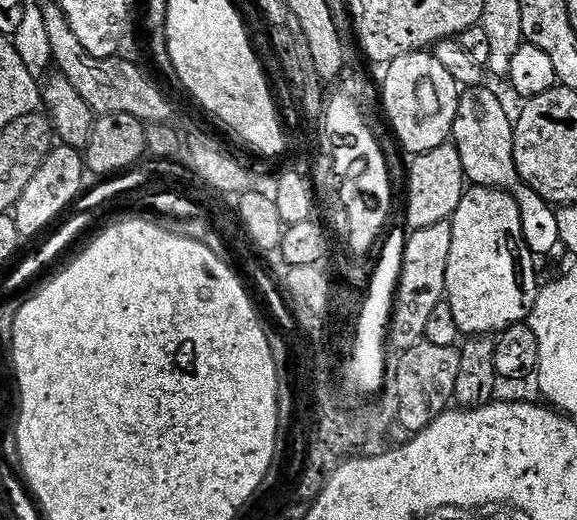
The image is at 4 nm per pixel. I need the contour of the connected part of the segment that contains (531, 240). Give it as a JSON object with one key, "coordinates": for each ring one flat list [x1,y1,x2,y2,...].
{"coordinates":[[479,84,467,86,461,91,456,123,456,145,460,152,460,160,473,185,492,186,507,192,516,191,518,207,522,213,522,239,525,240,531,254,550,254,560,246,558,215,533,185,516,189,520,166,516,161,515,123,510,122,510,114,502,101,501,97,493,95]]}

